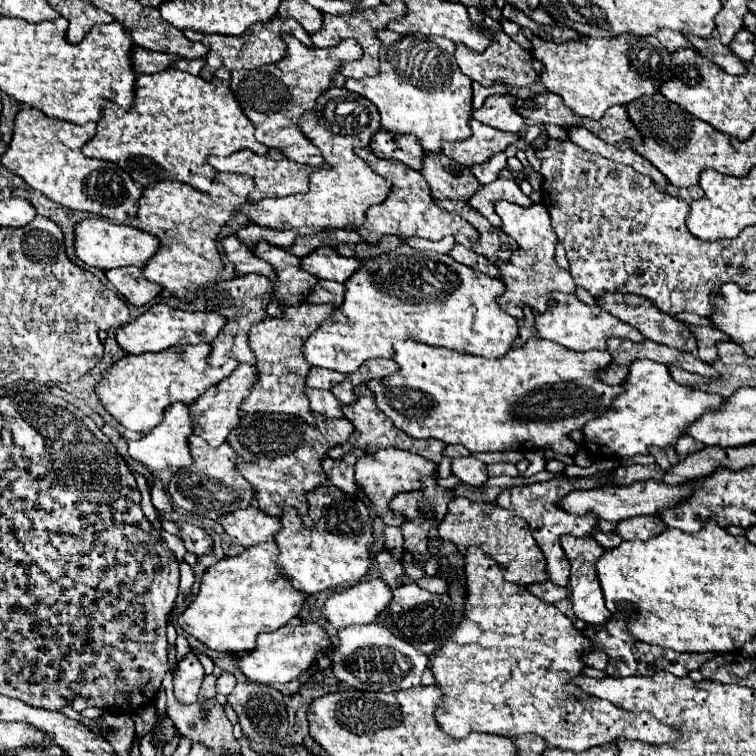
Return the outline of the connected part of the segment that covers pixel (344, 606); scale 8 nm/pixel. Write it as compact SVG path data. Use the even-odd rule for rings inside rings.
M364 579L344 591L334 591L328 595L322 607L322 615L336 629L348 625L366 625L388 607L392 601L392 589L376 579Z

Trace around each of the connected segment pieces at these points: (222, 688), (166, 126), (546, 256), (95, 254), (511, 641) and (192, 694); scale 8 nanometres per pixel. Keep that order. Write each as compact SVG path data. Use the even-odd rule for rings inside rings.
M222 673L222 675L218 677L218 681L216 681L216 689L218 689L218 693L222 693L222 695L230 695L230 691L234 689L234 685L236 685L236 679L234 679L234 675L230 675L230 673Z
M168 67L166 71L152 75L135 73L132 109L125 110L118 103L107 99L98 100L99 106L103 109L102 119L98 121L94 139L90 139L86 147L82 147L82 153L86 157L116 163L134 181L138 181L144 187L160 179L170 179L170 181L180 181L202 191L210 191L212 177L216 175L216 171L206 163L208 155L232 155L240 149L250 149L258 155L268 151L268 147L264 147L262 143L254 139L254 125L246 119L246 115L242 113L240 105L236 103L230 91L230 71L226 67L224 67L224 81L218 77L214 77L212 81L204 81L198 75L190 75L174 67Z
M496 201L494 209L498 217L502 219L502 231L510 235L518 247L512 251L512 257L508 261L496 261L500 271L500 279L506 285L506 291L502 297L498 297L498 303L506 307L508 303L524 303L532 309L542 311L542 297L546 299L548 293L552 291L562 291L562 293L574 293L576 285L572 281L572 275L564 269L560 269L554 261L554 249L556 249L556 235L550 225L550 215L542 203L534 203L530 207L520 207L512 205L508 201Z
M102 217L84 219L74 225L76 257L86 265L102 271L108 271L114 267L126 267L126 265L144 265L146 259L150 259L158 251L158 243L160 241L150 233L144 233L130 225L118 225Z
M480 547L464 549L462 559L466 577L462 619L430 663L436 687L442 691L442 703L434 711L434 721L438 727L442 727L444 733L452 735L454 739L464 739L472 731L510 739L522 733L534 733L542 737L550 747L576 753L596 745L612 745L620 735L654 745L674 741L672 735L676 735L676 731L654 719L650 713L620 709L608 701L586 695L582 689L570 683L576 675L580 675L580 669L584 667L580 655L590 653L592 643L578 633L574 623L566 619L564 613L560 613L554 605L534 597L526 587L508 583L502 577L504 569L492 557L486 557Z
M188 653L174 673L174 695L180 703L196 703L200 685L204 679L202 663L194 653Z

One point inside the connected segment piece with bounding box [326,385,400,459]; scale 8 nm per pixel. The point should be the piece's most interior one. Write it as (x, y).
(373, 431)

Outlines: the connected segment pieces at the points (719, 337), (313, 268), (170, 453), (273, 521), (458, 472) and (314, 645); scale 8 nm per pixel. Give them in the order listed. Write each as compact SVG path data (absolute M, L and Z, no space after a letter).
M686 325L690 329L690 333L694 335L696 343L698 343L698 357L706 363L712 363L718 359L716 353L716 343L718 341L728 341L728 337L714 329L714 327L696 327L696 325Z
M318 247L318 251L312 251L302 259L302 267L318 279L344 283L360 267L360 261L354 257L342 257L330 247Z
M174 403L166 409L166 415L162 417L162 423L158 423L158 427L154 427L142 439L128 443L128 455L134 461L142 463L148 471L156 471L164 467L188 467L192 465L192 455L188 451L190 435L192 435L192 419L188 407L184 403Z
M258 507L236 509L220 517L220 525L234 545L254 547L258 543L272 541L274 533L280 531L280 521L276 517L266 515Z
M460 457L460 459L452 459L452 473L466 485L474 485L480 487L484 485L484 481L488 479L486 475L486 465L482 461L478 461L476 457Z
M288 623L278 631L258 635L258 643L254 651L238 657L238 667L254 683L264 683L264 685L288 683L288 681L294 681L308 667L312 667L312 663L316 661L316 655L320 651L326 651L328 647L330 647L328 635L316 623Z

